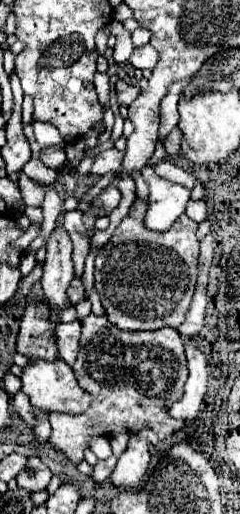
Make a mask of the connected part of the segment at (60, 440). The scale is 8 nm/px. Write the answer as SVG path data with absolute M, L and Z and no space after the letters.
M87 315L81 321L81 339L79 339L79 355L73 365L75 377L83 391L87 391L93 397L91 411L85 411L81 415L69 415L53 412L49 415L51 421L51 437L49 445L63 451L69 461L75 465L85 459L85 443L89 443L93 437L99 435L115 435L115 433L129 433L131 429L143 429L149 427L159 439L165 440L183 427L181 421L175 421L167 415L167 409L173 401L177 401L183 395L183 385L187 381L187 361L183 353L183 339L175 329L157 329L157 331L121 331L109 319Z

